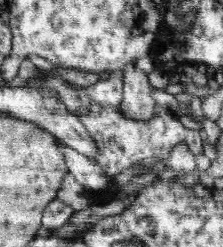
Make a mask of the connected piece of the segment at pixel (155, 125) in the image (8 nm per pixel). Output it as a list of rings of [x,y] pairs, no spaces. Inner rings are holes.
[[[100,102],[88,106],[87,114],[83,114],[80,120],[96,142],[97,152],[92,160],[105,176],[113,180],[116,174],[134,168],[137,162],[149,158],[158,158],[158,162],[163,162],[169,158],[171,150],[179,142],[184,142],[194,157],[204,155],[201,134],[198,130],[185,127],[179,119],[171,120],[172,117],[170,118],[158,104],[154,112],[155,116],[149,122],[136,122],[112,106],[101,106]]]

